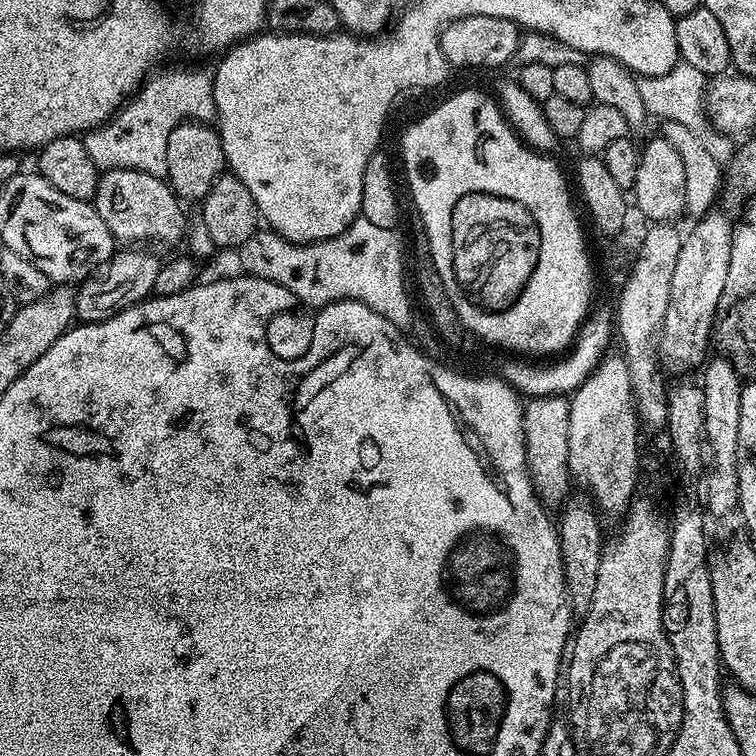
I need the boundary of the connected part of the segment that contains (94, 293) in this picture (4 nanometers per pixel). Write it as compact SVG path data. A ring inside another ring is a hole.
M124 246L113 251L108 263L95 276L80 281L76 288L76 320L82 324L97 324L103 320L114 318L122 310L152 296L152 287L158 278L162 263L152 252L147 252L144 246Z

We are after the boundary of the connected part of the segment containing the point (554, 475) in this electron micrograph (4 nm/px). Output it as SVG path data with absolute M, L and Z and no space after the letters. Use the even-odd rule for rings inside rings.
M533 396L524 404L524 449L528 473L540 503L545 506L563 505L574 481L568 468L570 458L570 406L562 396Z

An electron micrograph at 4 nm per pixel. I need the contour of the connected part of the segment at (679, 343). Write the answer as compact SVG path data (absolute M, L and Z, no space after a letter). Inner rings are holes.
M713 210L693 224L696 225L680 241L678 262L674 262L674 279L670 281L670 302L658 333L658 356L665 369L699 369L705 363L709 355L708 340L710 344L716 327L718 298L722 298L726 270L730 270L734 231L731 218L724 212Z

